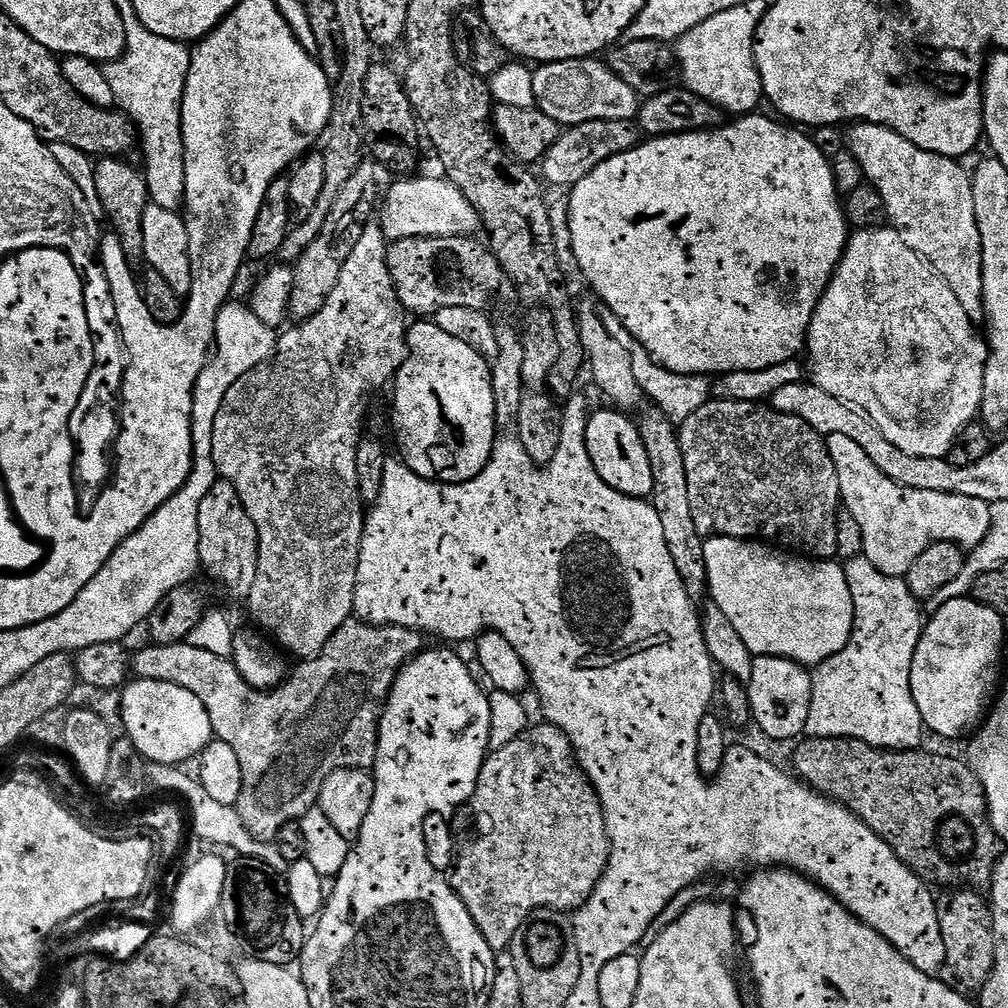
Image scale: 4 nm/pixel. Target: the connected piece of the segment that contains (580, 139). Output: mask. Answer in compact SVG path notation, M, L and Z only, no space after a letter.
M595 120L565 127L561 131L558 142L550 146L542 161L542 176L549 185L571 190L590 170L598 170L602 162L610 162L610 158L618 158L618 154L626 154L642 143L642 133L630 120Z

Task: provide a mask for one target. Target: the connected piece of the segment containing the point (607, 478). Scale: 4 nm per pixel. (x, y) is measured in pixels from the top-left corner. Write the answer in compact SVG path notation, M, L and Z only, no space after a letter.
M620 410L612 412L593 411L588 418L586 426L586 450L590 454L590 462L594 462L594 470L614 490L618 490L623 496L634 496L637 498L651 497L654 486L654 474L650 474L650 458L646 458L646 446L642 446L642 438L637 421L631 420L631 415Z

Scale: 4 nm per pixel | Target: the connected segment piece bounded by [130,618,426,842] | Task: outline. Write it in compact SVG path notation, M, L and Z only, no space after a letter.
M349 618L333 634L330 642L326 642L326 646L314 659L297 663L294 671L285 679L284 683L271 690L251 688L242 678L242 674L238 674L236 665L232 663L229 657L210 654L210 650L198 650L198 646L187 642L183 644L171 644L170 646L149 643L147 645L148 648L142 649L137 656L135 653L131 657L130 668L139 679L149 680L150 682L170 682L171 684L182 686L182 690L190 690L190 694L194 694L194 698L198 698L198 702L202 702L202 706L206 706L206 710L210 714L213 737L226 742L230 746L230 750L234 750L236 757L238 757L239 765L242 768L242 790L235 804L238 810L238 818L242 818L242 823L246 826L246 830L250 830L250 834L254 834L256 840L272 842L279 837L284 827L288 824L299 822L310 809L317 807L320 791L326 782L326 778L330 778L330 774L334 774L339 768L362 768L368 770L375 765L378 734L380 733L380 716L384 712L384 704L388 701L388 695L394 686L400 669L409 660L413 660L414 657L425 651L426 643L424 644L424 640L425 637L421 633L409 628L394 626L393 624L365 624L359 618Z

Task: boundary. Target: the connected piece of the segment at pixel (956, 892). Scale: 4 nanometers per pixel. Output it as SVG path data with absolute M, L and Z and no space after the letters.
M956 886L941 891L936 901L938 926L942 926L942 942L946 942L946 958L938 978L950 990L965 998L979 997L994 970L994 934L992 913L987 899L968 886Z

